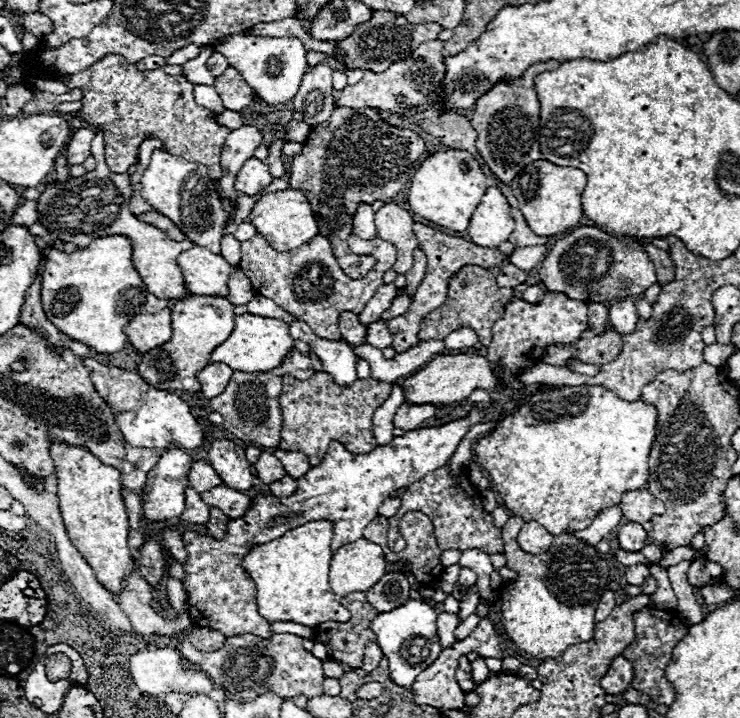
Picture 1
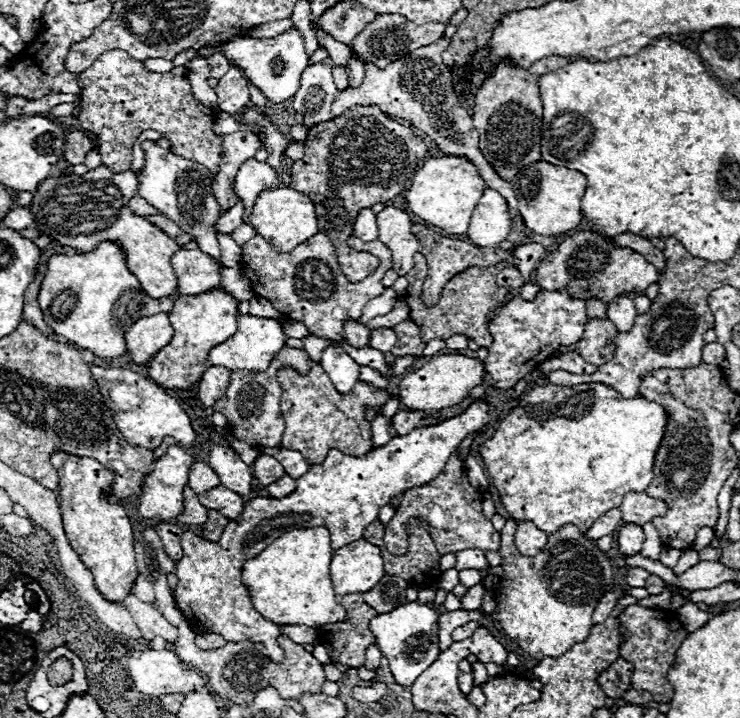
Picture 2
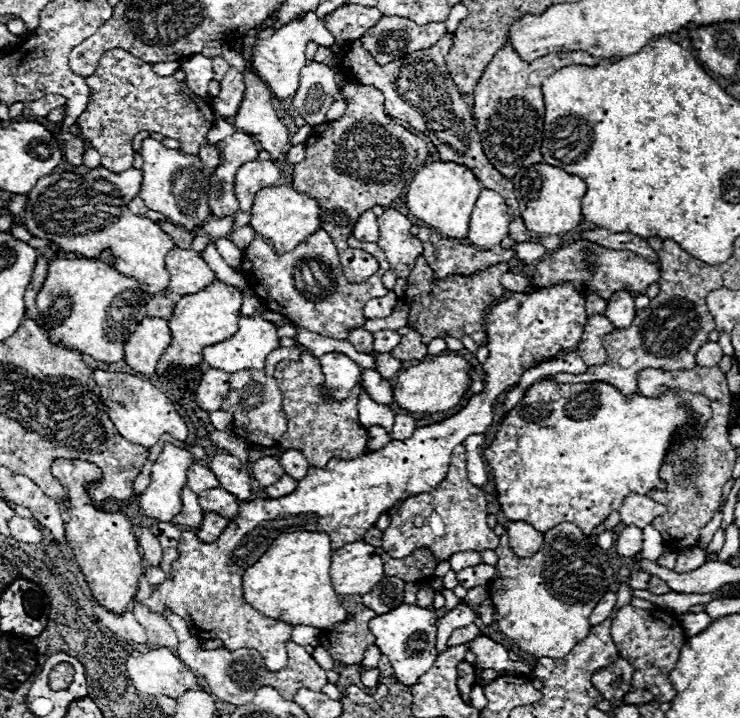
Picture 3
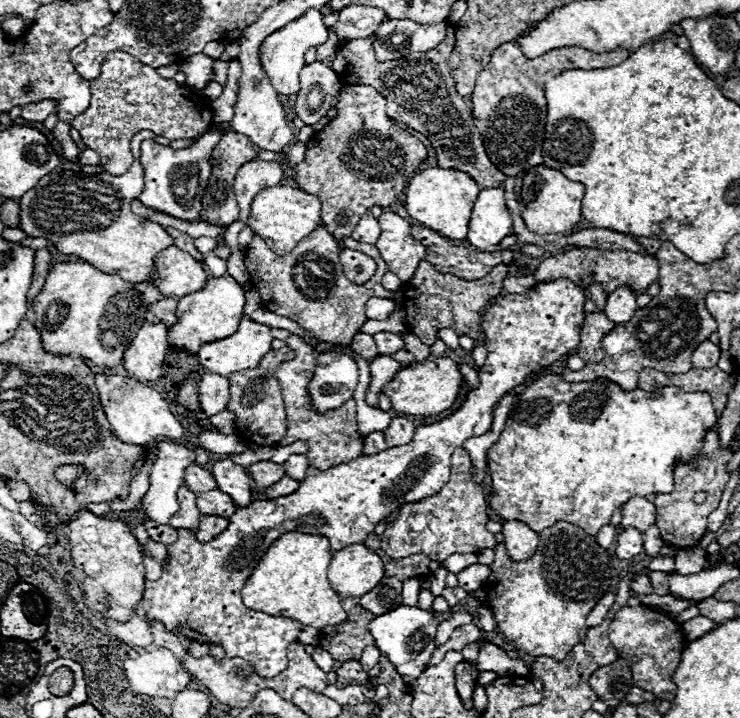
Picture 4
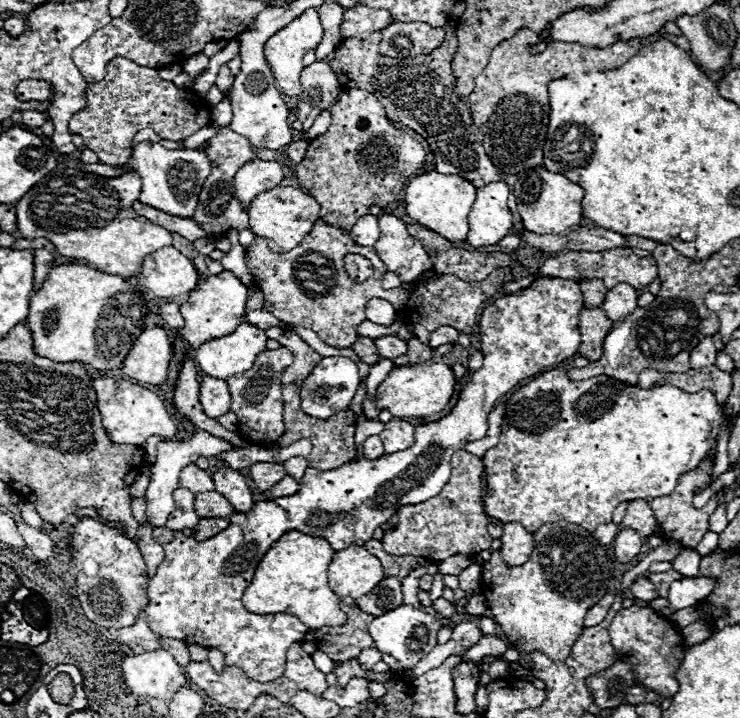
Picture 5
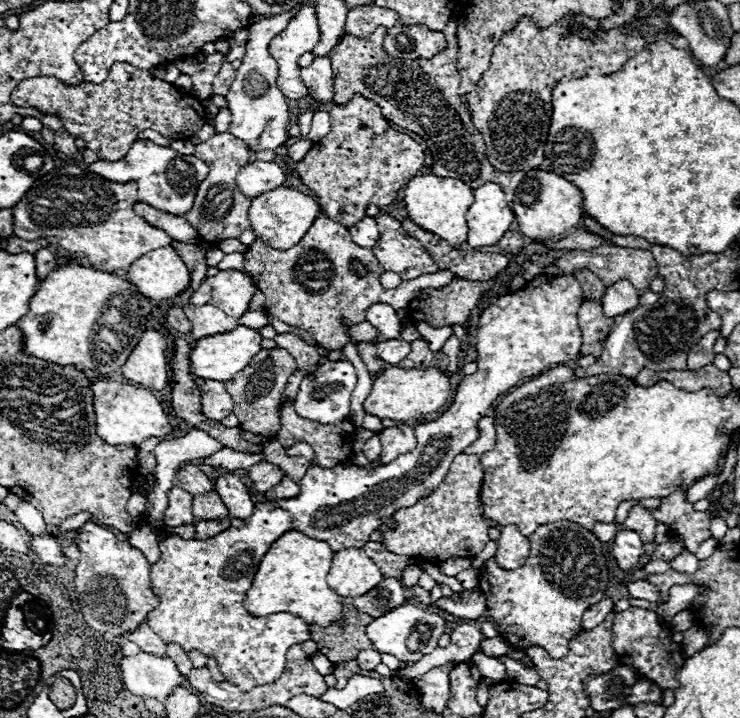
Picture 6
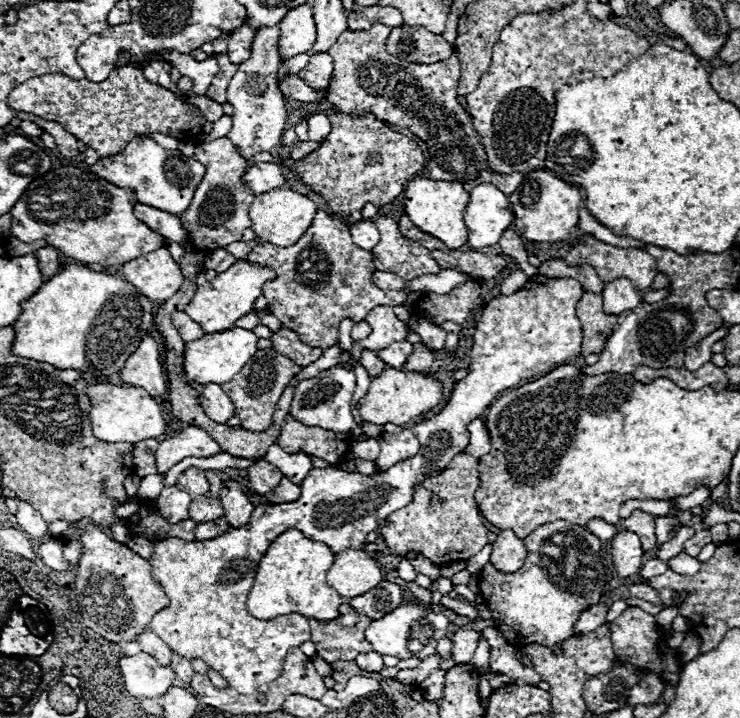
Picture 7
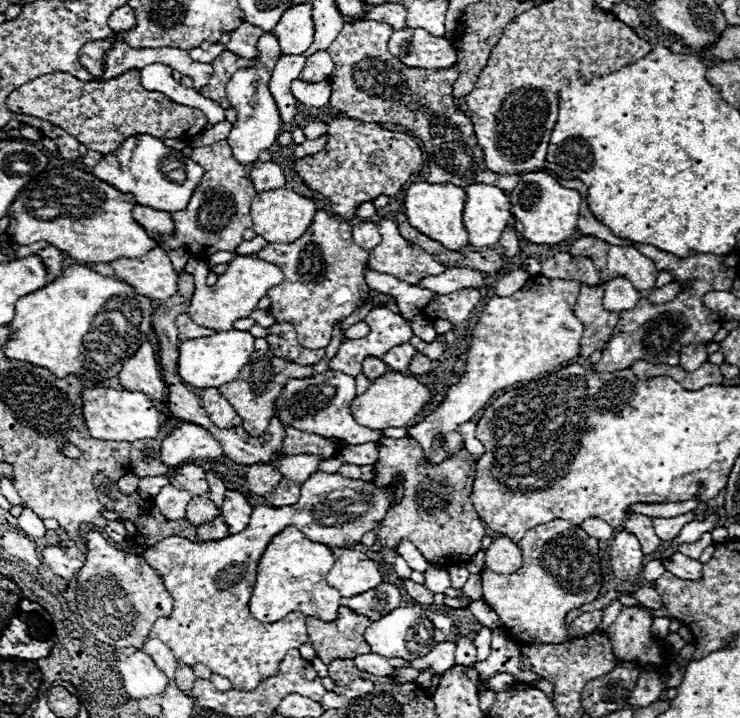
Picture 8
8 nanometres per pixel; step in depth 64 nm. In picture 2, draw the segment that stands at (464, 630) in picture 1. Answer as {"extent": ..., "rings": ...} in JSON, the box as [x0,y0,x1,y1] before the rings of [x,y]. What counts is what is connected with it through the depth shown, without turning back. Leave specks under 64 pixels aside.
{"extent":[452,622,478,642],"rings":[[[468,622],[468,624],[464,624],[464,626],[460,626],[460,628],[456,628],[456,630],[452,632],[452,640],[454,640],[454,642],[462,642],[462,640],[470,638],[470,636],[476,632],[476,628],[478,628],[476,622]]]}

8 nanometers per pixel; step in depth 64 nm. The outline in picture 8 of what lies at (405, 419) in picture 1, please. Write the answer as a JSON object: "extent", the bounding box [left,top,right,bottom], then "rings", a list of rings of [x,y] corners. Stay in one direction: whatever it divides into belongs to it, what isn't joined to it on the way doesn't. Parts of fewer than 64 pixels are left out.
{"extent":[374,436,486,566],"rings":[[[410,436],[400,440],[382,438],[378,446],[380,452],[378,462],[374,464],[374,484],[378,488],[392,486],[398,482],[398,474],[404,476],[402,500],[386,512],[384,520],[376,528],[378,540],[384,546],[392,548],[400,538],[408,538],[432,564],[446,562],[446,566],[452,566],[458,562],[468,562],[480,550],[480,542],[486,536],[484,522],[476,514],[470,500],[476,464],[474,456],[466,450],[460,450],[446,462],[422,464],[420,460],[424,458],[424,452],[420,444]]]}

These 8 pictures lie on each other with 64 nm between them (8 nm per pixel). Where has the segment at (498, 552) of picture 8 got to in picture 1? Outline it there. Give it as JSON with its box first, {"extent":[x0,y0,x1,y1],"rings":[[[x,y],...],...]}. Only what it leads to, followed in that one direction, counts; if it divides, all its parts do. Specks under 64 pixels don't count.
{"extent":[518,522,554,554],"rings":[[[524,522],[524,528],[520,528],[520,534],[518,534],[518,544],[528,554],[542,554],[550,548],[552,538],[554,536],[540,524]]]}

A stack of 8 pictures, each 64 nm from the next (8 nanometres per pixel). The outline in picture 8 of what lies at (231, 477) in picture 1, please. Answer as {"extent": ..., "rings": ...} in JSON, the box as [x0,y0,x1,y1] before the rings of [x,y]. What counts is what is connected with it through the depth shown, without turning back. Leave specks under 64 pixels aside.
{"extent":[222,490,252,534],"rings":[[[226,490],[224,504],[222,504],[222,518],[228,524],[228,532],[236,534],[242,532],[250,522],[252,506],[246,502],[246,498],[236,490]]]}

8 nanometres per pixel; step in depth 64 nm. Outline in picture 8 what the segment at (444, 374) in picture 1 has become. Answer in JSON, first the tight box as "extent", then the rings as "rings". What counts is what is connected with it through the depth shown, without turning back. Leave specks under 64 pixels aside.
{"extent":[350,372,432,430],"rings":[[[386,372],[386,376],[376,378],[364,394],[352,400],[350,412],[360,426],[366,426],[372,430],[386,430],[390,426],[404,428],[408,426],[410,418],[414,418],[430,398],[432,398],[432,392],[424,384],[420,384],[416,378],[404,376],[400,372]]]}

